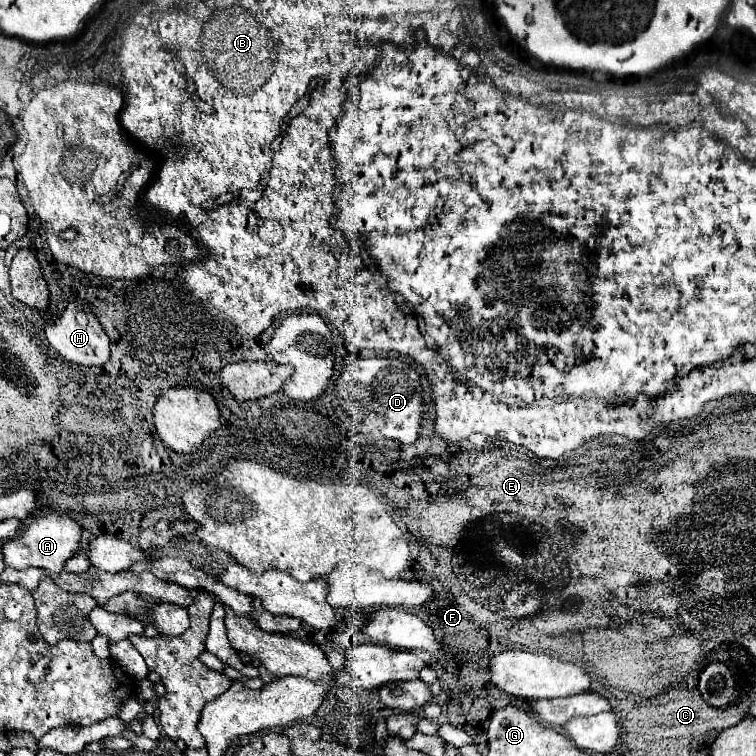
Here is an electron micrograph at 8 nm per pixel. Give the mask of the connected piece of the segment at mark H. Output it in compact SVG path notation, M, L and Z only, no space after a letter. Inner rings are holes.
M70 300L64 314L52 326L46 326L46 340L70 362L84 366L104 366L110 358L110 340L94 312L80 300Z

